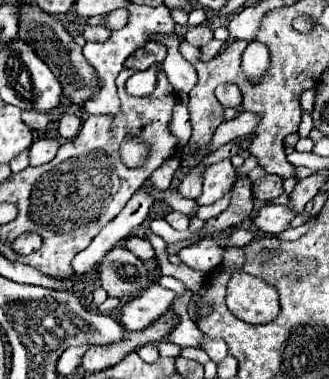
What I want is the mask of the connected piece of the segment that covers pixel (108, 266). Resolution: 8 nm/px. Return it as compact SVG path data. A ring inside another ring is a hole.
M114 246L98 264L100 286L116 298L140 294L148 284L148 270L140 258L122 246Z

